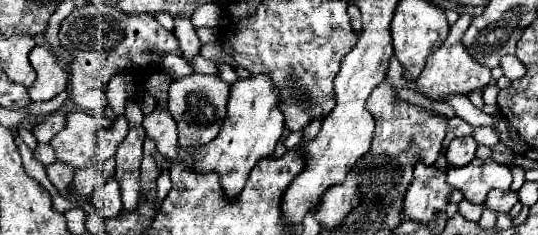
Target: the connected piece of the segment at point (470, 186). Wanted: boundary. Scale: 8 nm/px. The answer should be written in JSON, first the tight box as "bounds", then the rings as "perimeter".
{"bounds":[447,159,511,203],"perimeter":[[[473,159],[465,167],[451,167],[447,171],[447,183],[459,189],[467,201],[483,203],[491,189],[507,191],[511,187],[511,171],[493,159]]]}

